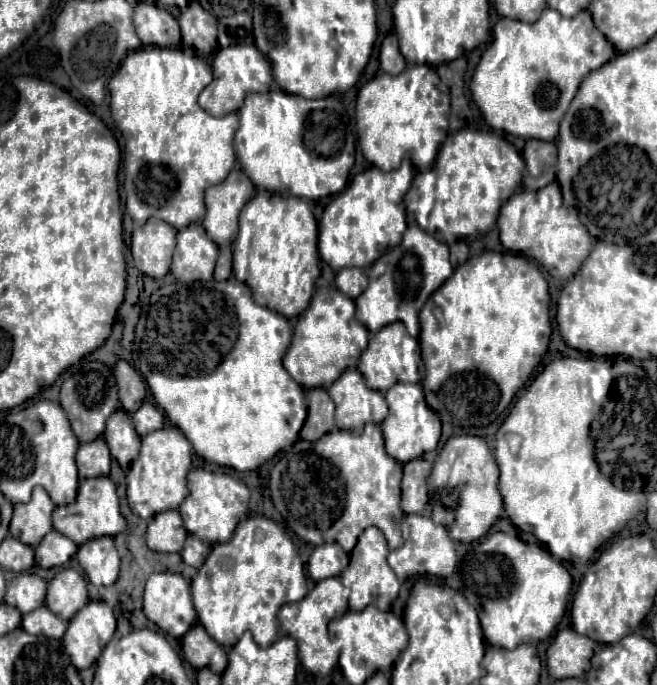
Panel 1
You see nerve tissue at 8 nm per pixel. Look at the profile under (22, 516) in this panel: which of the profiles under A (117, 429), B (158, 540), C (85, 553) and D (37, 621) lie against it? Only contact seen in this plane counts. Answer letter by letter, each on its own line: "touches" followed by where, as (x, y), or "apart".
A: apart
B: apart
C: apart
D: apart

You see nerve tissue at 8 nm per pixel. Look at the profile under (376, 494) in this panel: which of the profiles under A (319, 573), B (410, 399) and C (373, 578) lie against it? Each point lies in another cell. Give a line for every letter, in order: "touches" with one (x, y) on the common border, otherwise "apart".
A: touches (334, 542)
B: touches (384, 445)
C: touches (378, 529)

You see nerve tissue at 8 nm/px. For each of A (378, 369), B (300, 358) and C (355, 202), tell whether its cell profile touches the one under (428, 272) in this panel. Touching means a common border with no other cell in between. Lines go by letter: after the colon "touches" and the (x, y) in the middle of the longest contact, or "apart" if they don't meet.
A: touches (397, 321)
B: touches (358, 320)
C: touches (390, 248)

